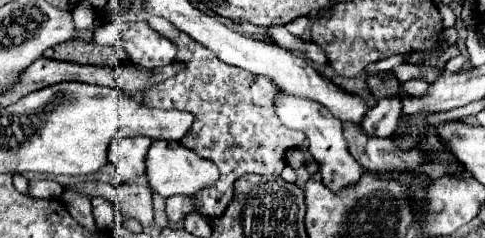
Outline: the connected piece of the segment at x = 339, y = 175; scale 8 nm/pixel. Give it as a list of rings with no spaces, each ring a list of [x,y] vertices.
[[[280,94],[276,98],[276,114],[280,120],[294,130],[302,130],[308,136],[308,152],[318,164],[318,170],[322,174],[324,186],[330,188],[334,194],[340,194],[342,190],[358,184],[358,178],[364,174],[358,160],[352,158],[352,154],[346,150],[346,138],[342,134],[342,120],[334,118],[322,104],[306,98],[296,98],[290,94]]]

